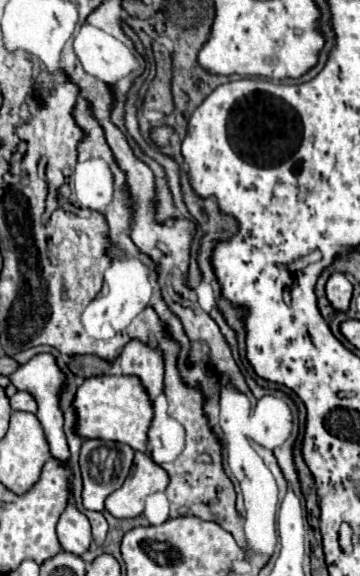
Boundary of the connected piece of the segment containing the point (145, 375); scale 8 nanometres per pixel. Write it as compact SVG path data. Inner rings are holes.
M130 340L120 354L122 374L134 374L142 380L154 400L164 388L164 354L140 340Z

